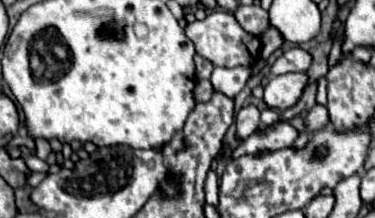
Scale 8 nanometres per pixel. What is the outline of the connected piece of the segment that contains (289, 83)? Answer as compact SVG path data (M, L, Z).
M285 73L285 75L271 77L269 83L265 85L263 99L271 109L283 111L299 101L305 83L309 83L307 73Z

